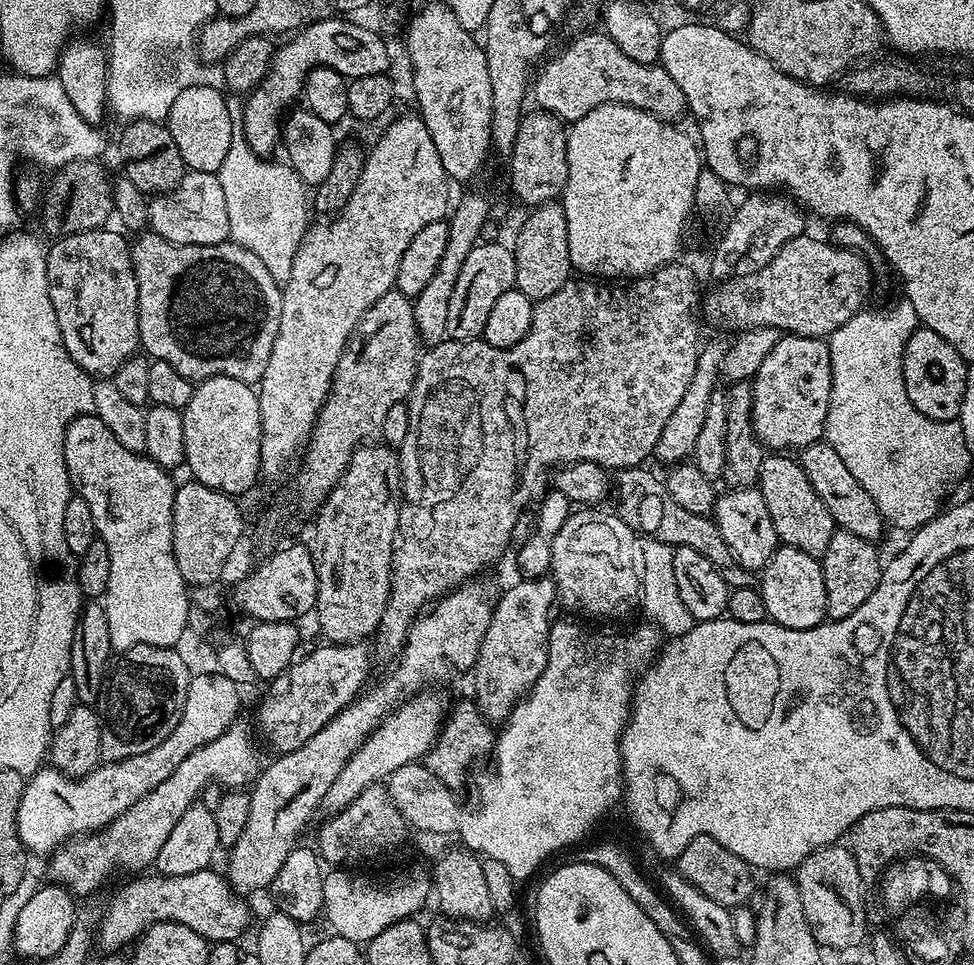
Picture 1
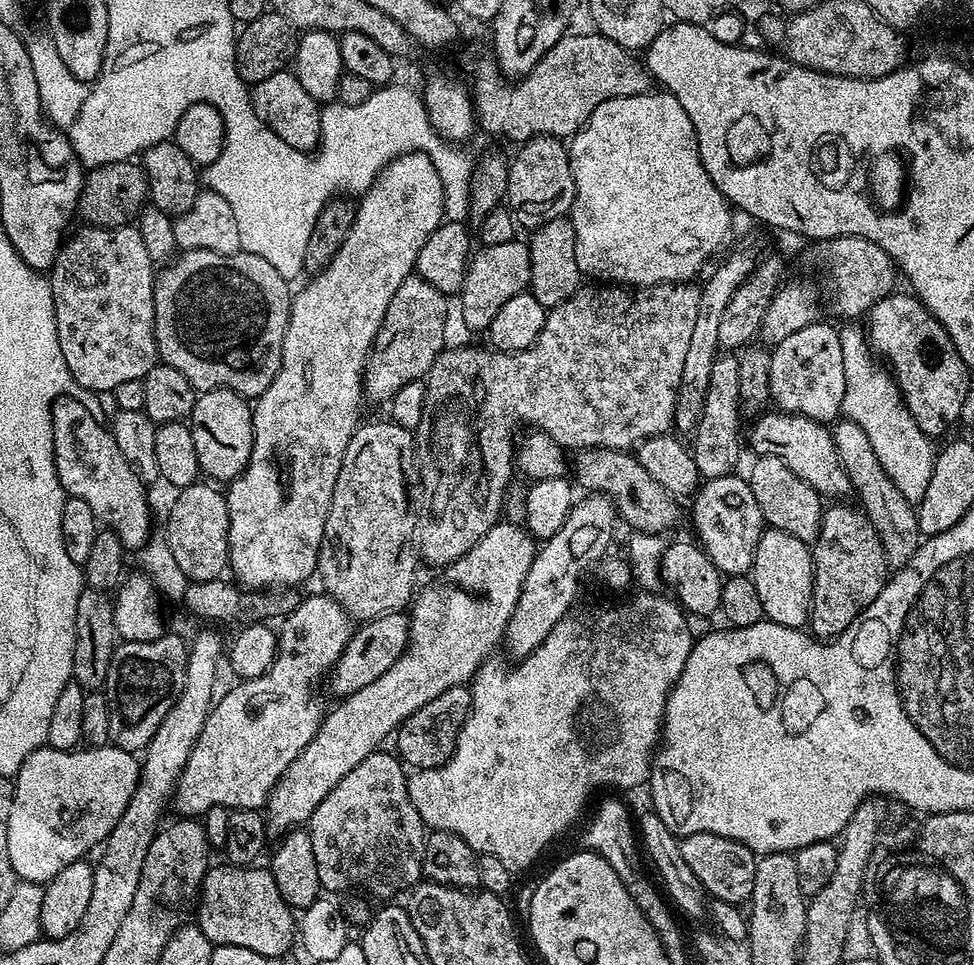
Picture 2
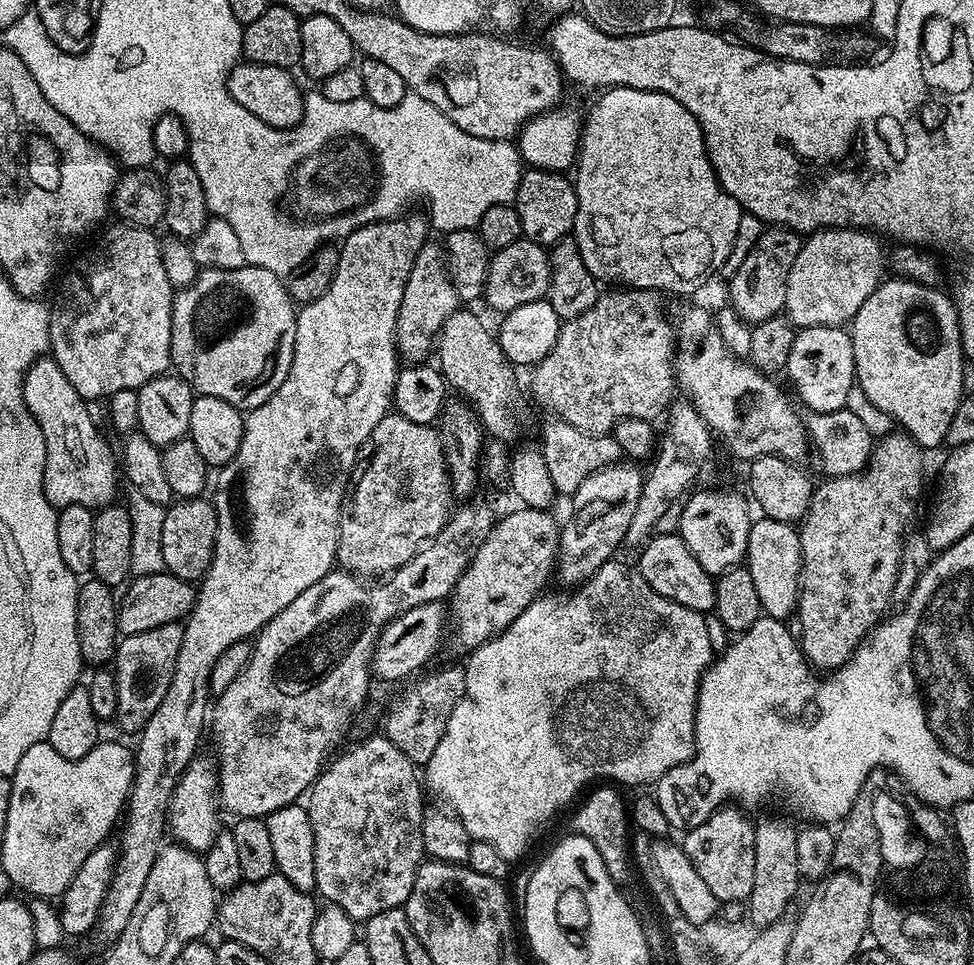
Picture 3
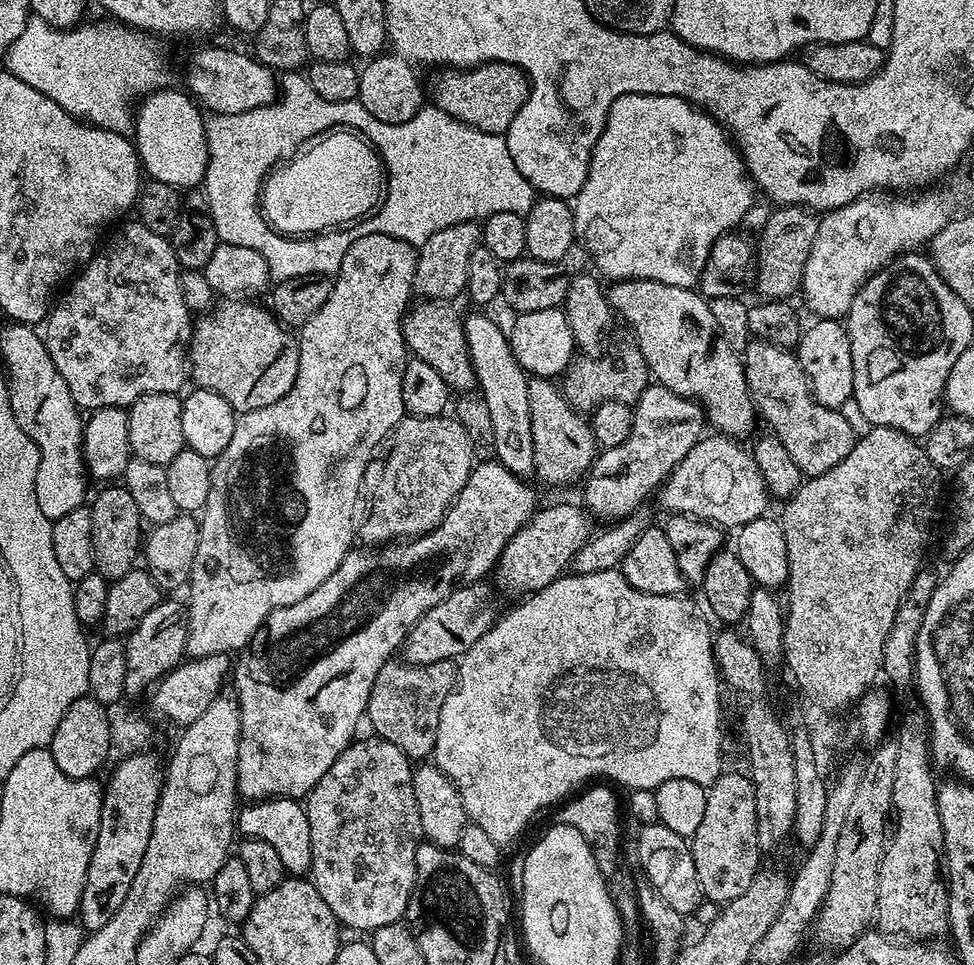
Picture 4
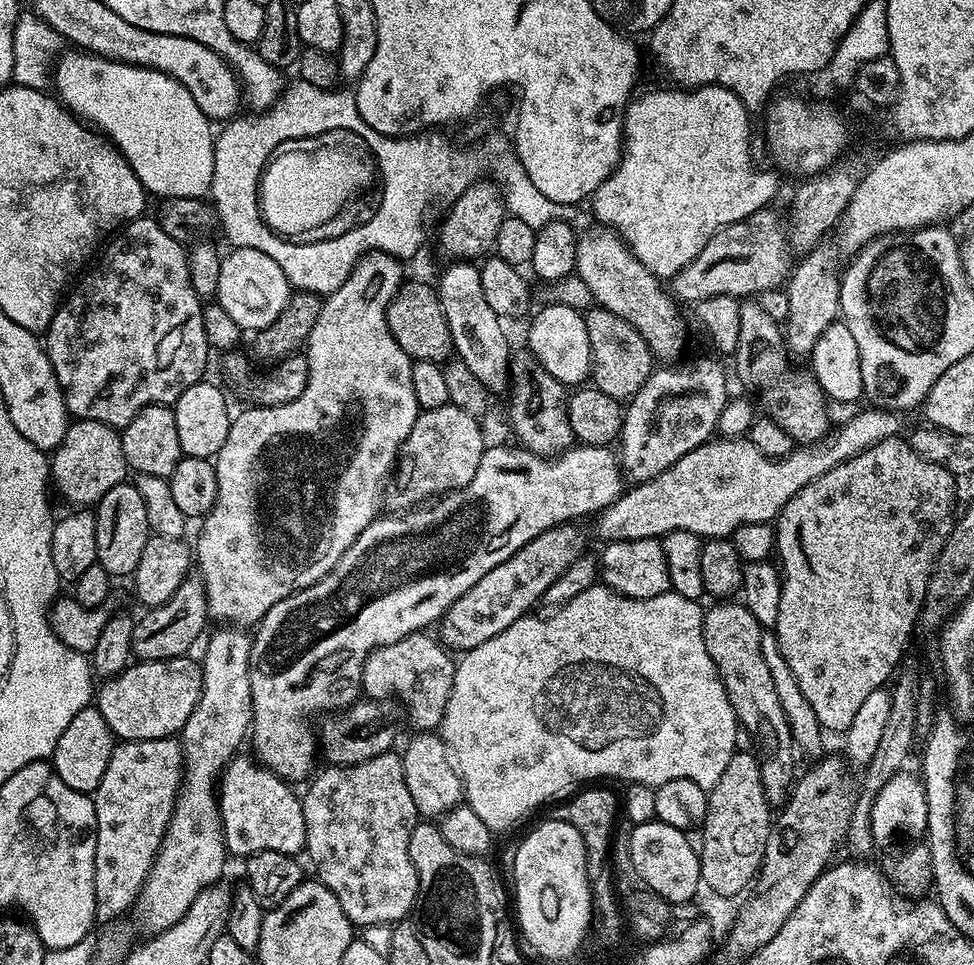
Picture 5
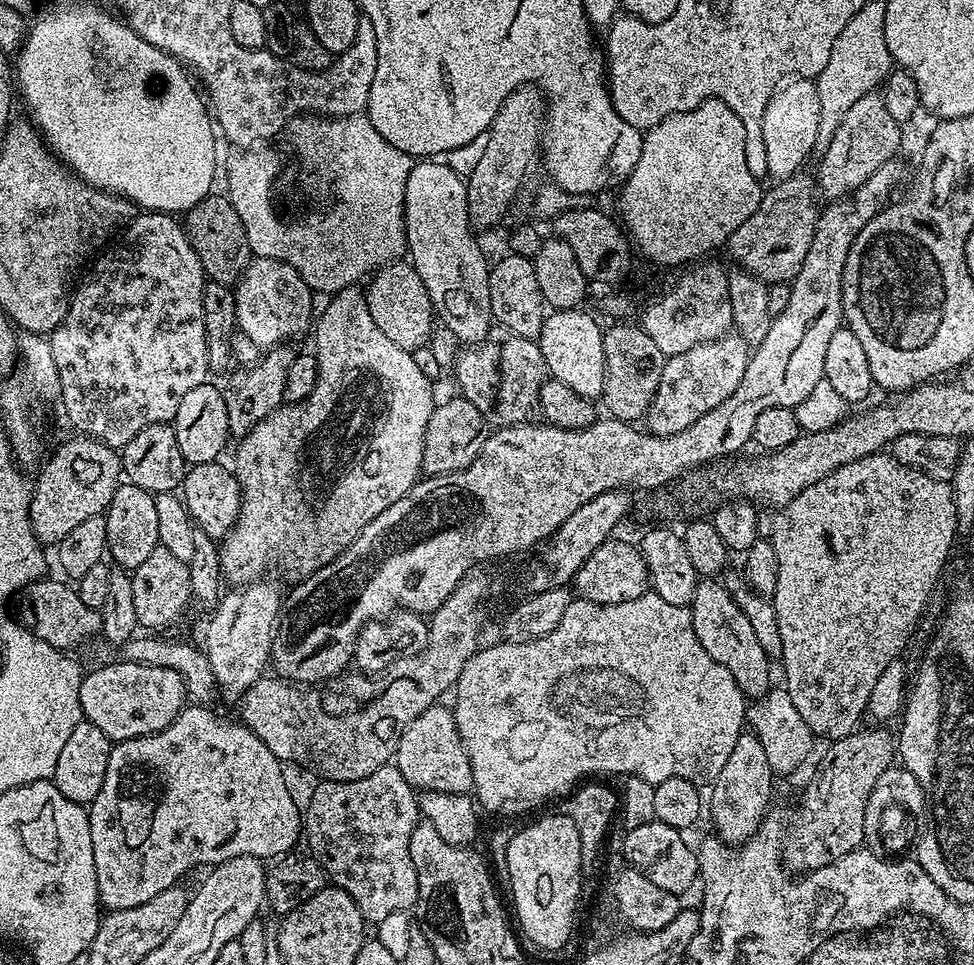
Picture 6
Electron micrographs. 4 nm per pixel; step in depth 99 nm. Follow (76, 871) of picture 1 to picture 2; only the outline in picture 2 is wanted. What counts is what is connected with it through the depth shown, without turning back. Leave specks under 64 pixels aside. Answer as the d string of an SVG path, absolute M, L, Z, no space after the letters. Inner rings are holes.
M308 596L299 601L296 609L283 617L281 628L278 628L276 641L277 654L272 665L258 678L240 680L225 694L213 703L206 722L202 726L202 734L198 734L198 742L194 742L194 750L190 750L190 758L186 758L186 766L176 783L171 803L181 817L200 818L212 806L222 806L229 810L238 808L263 809L268 803L268 796L274 786L286 774L290 762L306 750L310 738L318 730L321 720L326 715L326 708L320 705L316 697L316 680L331 673L332 667L344 652L349 638L354 631L353 617L345 612L344 607L331 596Z

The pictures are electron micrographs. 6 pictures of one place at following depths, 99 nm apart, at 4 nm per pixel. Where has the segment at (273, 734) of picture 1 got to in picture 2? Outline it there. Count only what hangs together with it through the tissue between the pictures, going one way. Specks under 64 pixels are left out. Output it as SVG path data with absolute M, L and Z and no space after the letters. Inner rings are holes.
M403 611L387 612L384 616L363 621L353 631L344 652L332 667L330 681L332 680L332 692L336 698L354 694L362 690L362 686L370 686L370 682L382 678L382 674L386 674L386 670L390 670L390 666L394 666L394 662L398 662L404 653L404 647L408 645L409 627L409 617Z

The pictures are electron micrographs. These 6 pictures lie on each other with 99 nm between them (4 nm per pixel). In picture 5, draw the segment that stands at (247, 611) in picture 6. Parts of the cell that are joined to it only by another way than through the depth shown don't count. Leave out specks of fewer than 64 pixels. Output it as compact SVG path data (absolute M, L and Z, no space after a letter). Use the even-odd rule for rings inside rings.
M220 626L212 637L207 637L208 645L204 648L202 667L202 694L198 698L198 706L194 706L194 714L186 722L182 733L182 747L184 749L184 767L180 781L180 791L176 794L176 805L168 823L166 834L160 843L158 854L154 858L154 866L146 878L140 891L140 897L134 905L134 913L140 920L148 920L149 933L165 932L174 926L184 915L186 910L211 884L221 883L224 863L230 860L230 853L224 847L224 831L220 821L220 802L218 799L218 785L224 769L228 763L245 747L250 736L252 726L252 691L250 690L250 650L252 636L240 626Z

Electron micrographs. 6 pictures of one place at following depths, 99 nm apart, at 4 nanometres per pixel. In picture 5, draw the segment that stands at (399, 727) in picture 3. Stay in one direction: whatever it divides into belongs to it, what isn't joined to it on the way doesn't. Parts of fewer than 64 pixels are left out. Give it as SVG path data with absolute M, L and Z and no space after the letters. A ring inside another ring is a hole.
M427 631L411 632L390 646L375 648L366 658L360 687L371 699L384 702L387 696L393 696L404 703L404 712L417 733L439 729L450 690L454 686L456 666L449 649L440 643L435 635Z

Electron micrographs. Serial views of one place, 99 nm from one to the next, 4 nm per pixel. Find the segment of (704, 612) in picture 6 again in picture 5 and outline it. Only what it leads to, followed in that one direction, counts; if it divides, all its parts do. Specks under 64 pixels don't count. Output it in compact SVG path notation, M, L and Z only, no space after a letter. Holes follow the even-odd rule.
M716 602L704 614L704 641L706 642L706 654L714 662L718 674L724 683L726 694L730 698L730 706L734 706L736 718L741 729L748 731L748 736L754 743L760 744L758 759L762 770L762 786L766 792L769 805L780 806L785 803L790 789L794 784L792 771L796 768L794 755L794 745L791 736L790 723L786 720L785 711L778 702L777 689L770 675L769 667L766 666L765 659L762 658L762 636L760 621L752 613L751 607L743 602Z

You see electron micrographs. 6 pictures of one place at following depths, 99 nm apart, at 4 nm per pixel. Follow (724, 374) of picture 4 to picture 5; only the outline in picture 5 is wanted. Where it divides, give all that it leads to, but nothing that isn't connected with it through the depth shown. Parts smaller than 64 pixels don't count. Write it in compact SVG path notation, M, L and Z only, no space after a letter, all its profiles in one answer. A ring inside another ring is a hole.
M596 226L593 232L581 231L576 241L575 275L580 276L582 282L586 282L586 290L590 290L593 301L599 307L610 310L610 314L618 314L618 318L630 322L630 326L634 326L634 330L638 330L638 334L646 338L646 346L650 346L657 361L676 362L683 357L680 355L684 352L684 339L687 338L688 332L684 329L683 318L676 313L677 301L662 283L661 277L646 270L646 266L638 262L638 258L629 250L622 237L604 226Z

